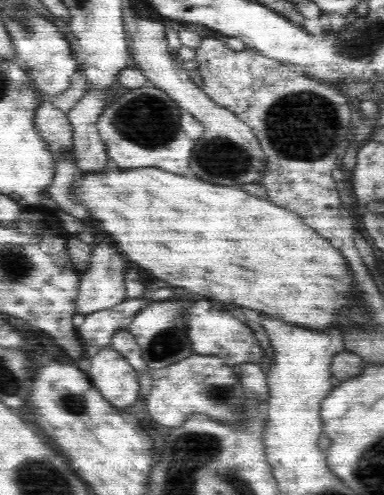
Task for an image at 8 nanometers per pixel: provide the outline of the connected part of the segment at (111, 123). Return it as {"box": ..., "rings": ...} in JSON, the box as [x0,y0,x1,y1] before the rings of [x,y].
{"box":[97,84,196,175],"rings":[[[152,84],[117,91],[97,121],[98,132],[112,165],[119,169],[155,167],[178,175],[189,175],[189,160],[196,142],[190,140],[181,128],[182,113],[163,90]]]}

